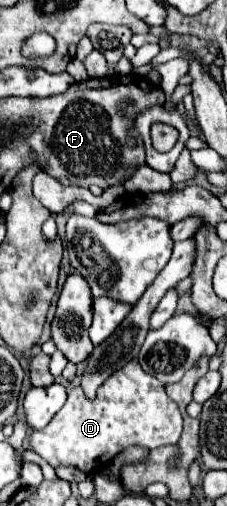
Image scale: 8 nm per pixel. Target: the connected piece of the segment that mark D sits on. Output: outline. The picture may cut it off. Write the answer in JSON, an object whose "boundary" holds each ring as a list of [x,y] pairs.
{"boundary":[[[133,358],[99,386],[93,400],[85,396],[81,386],[71,386],[65,406],[45,430],[29,434],[29,450],[37,452],[53,468],[73,466],[85,474],[99,474],[125,446],[137,444],[153,450],[165,444],[177,444],[181,428],[181,412],[175,402],[169,402],[163,384],[151,374],[145,374],[137,358]]]}

